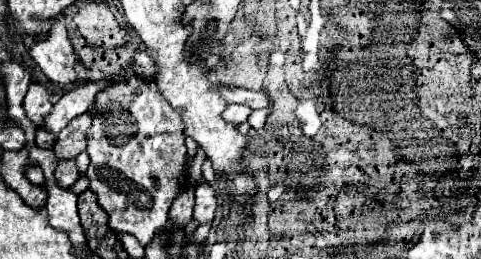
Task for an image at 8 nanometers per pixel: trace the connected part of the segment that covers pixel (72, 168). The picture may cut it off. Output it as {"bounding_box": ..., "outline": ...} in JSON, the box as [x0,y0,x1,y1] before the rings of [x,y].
{"bounding_box":[54,159,80,187],"outline":[[[62,159],[62,161],[58,161],[54,177],[60,187],[72,187],[76,183],[76,179],[80,177],[80,171],[72,159]]]}

